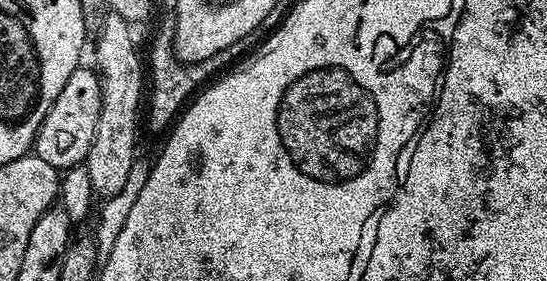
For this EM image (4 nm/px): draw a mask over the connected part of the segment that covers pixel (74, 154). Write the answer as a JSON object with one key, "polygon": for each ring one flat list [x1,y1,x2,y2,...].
{"polygon":[[79,66,64,82,64,90,52,102,44,122,34,137,33,155,44,158,48,166,59,170,76,167,85,161,88,150,92,146,92,138,96,134,96,122,100,118,102,105,102,81,93,67]]}

